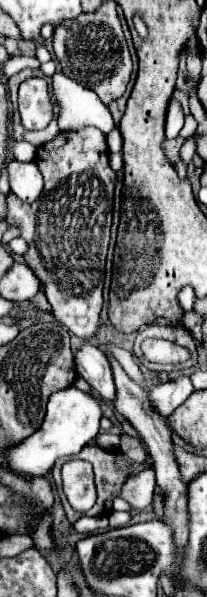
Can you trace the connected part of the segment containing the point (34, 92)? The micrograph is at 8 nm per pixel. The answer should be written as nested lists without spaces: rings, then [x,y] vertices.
[[[29,78],[21,82],[19,114],[27,130],[41,130],[53,120],[53,98],[43,78]]]

